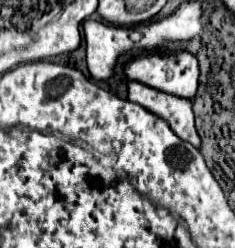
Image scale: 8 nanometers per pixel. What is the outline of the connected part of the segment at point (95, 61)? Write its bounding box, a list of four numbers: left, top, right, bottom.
[86,20,132,80]

